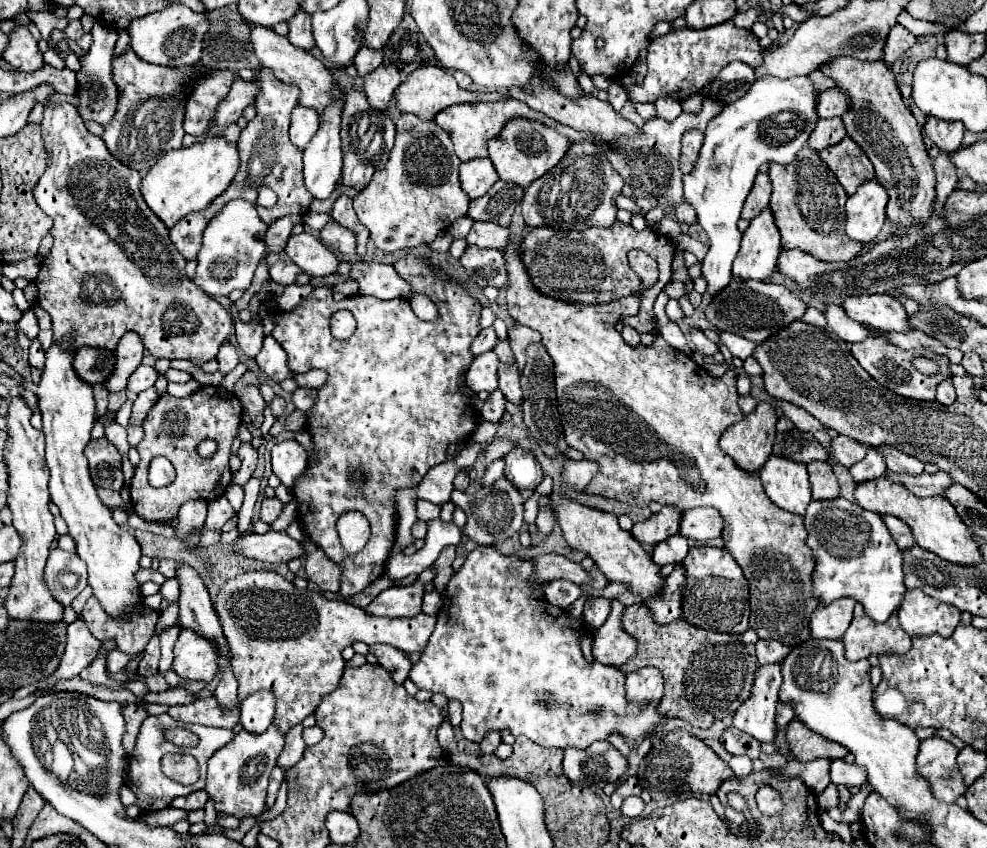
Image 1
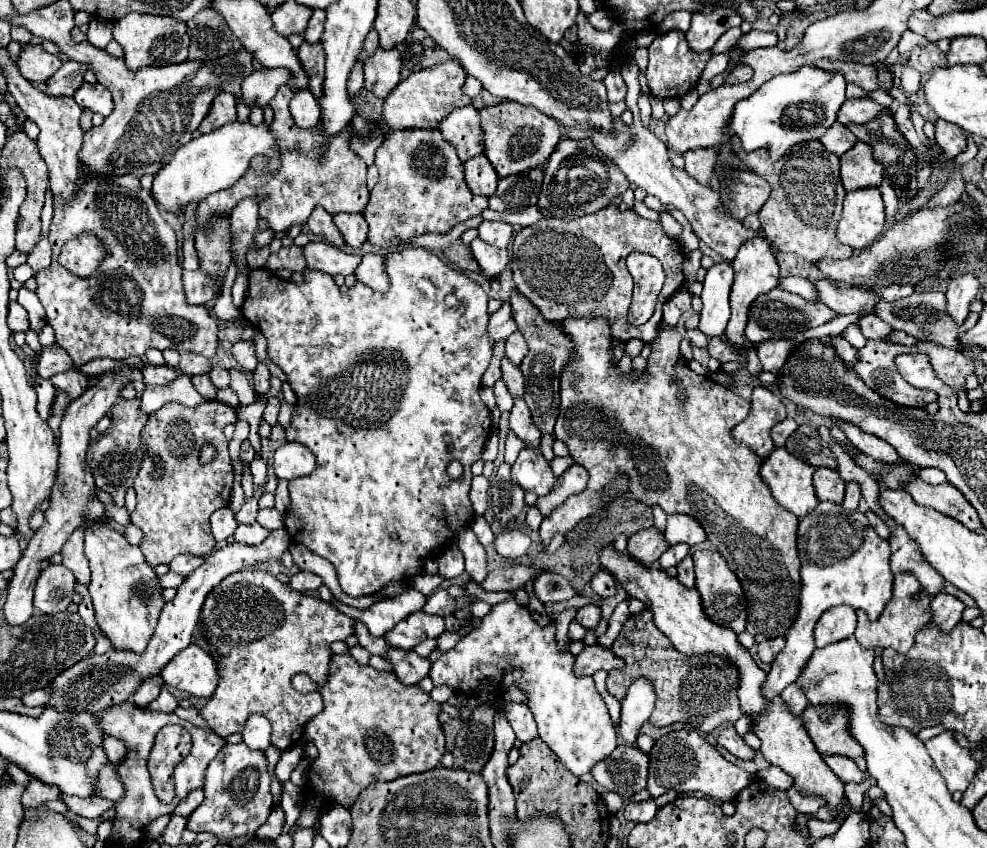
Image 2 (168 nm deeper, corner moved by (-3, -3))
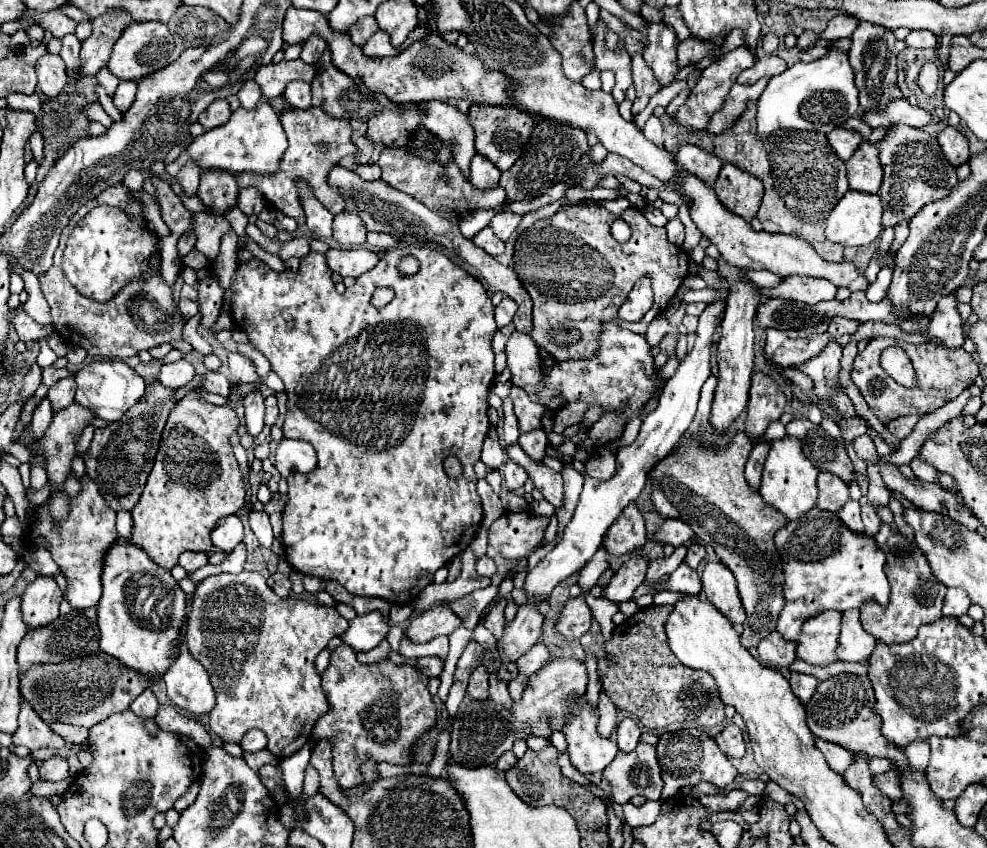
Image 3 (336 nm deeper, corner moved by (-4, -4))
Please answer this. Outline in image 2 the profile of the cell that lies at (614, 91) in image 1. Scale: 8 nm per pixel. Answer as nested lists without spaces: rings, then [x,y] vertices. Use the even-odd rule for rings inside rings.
[[[608,74],[602,82],[608,90],[608,102],[620,102],[626,98],[626,84],[620,74]]]

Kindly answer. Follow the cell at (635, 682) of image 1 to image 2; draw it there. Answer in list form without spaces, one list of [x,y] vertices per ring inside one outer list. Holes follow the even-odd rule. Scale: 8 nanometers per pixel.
[[[638,678],[630,684],[626,698],[622,700],[622,716],[618,730],[622,738],[632,744],[638,738],[638,730],[644,722],[648,722],[656,704],[654,684],[646,678]]]

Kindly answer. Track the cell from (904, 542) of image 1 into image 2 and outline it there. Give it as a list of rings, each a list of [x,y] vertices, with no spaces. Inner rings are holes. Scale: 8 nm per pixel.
[[[868,510],[866,512],[866,516],[868,516],[868,520],[870,520],[870,524],[872,524],[872,528],[882,536],[882,538],[890,538],[890,528],[888,528],[888,524],[876,514],[876,512],[872,512],[872,510]]]

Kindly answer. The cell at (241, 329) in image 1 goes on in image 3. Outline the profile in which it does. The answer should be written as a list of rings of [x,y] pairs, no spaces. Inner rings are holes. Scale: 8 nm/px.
[[[231,353],[229,355],[229,371],[239,381],[239,385],[247,385],[247,383],[259,381],[259,375],[255,371],[253,361],[243,357],[243,355],[239,355],[239,353]]]

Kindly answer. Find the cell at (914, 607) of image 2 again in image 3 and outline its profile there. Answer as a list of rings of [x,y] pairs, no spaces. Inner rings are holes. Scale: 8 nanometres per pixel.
[[[881,523],[881,529],[873,535],[873,539],[877,547],[887,553],[885,573],[891,583],[891,597],[887,607],[881,607],[877,601],[867,599],[867,603],[861,607],[863,627],[879,641],[907,643],[917,637],[917,629],[921,625],[941,619],[941,603],[947,593],[947,587],[931,573],[925,553],[901,531],[895,531],[887,523]]]

